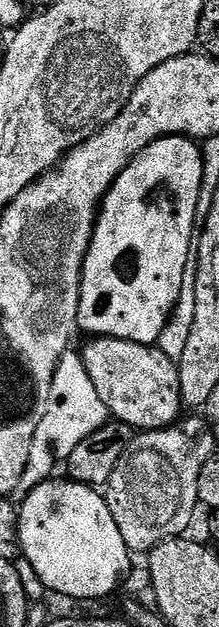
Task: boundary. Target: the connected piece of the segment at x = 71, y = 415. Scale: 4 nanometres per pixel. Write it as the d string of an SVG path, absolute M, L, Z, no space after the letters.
M75 350L65 351L51 380L48 400L44 402L40 422L36 426L29 450L28 462L19 479L19 488L29 491L46 481L59 459L66 460L81 441L104 427L110 419L109 409L99 396L90 374L86 370L84 357Z

